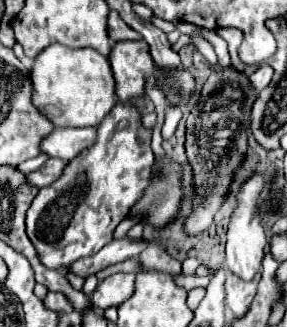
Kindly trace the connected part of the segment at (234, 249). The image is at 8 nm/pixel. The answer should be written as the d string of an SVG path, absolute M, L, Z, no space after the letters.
M259 174L251 176L247 180L247 184L243 184L241 192L239 192L239 206L235 208L233 216L231 216L231 224L229 224L229 232L227 232L227 260L225 266L229 272L233 272L235 276L243 278L243 280L253 280L257 272L261 272L261 260L265 256L265 248L267 248L267 234L265 228L261 226L261 216L259 216L259 208L257 208L257 196L263 190L263 178Z

